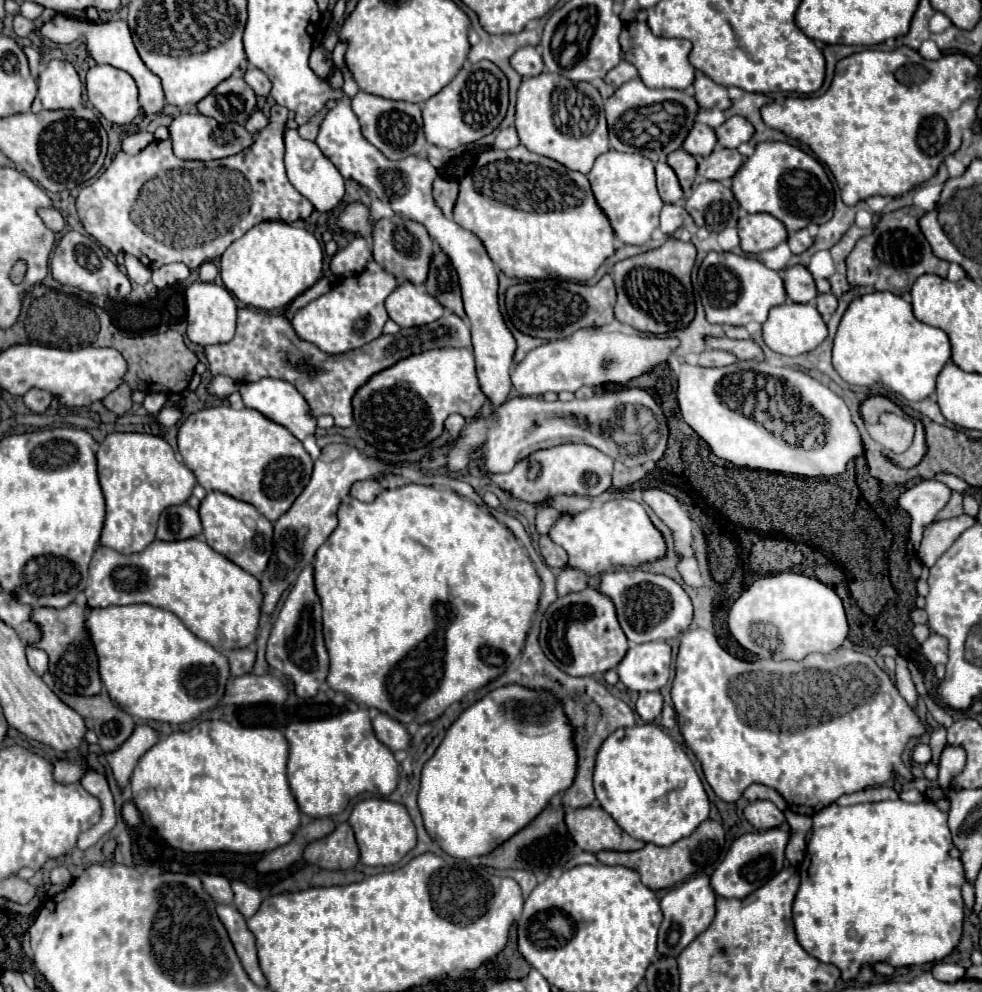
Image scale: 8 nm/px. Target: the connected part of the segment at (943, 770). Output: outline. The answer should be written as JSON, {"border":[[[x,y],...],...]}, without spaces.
{"border":[[[944,745],[942,753],[940,753],[940,761],[938,761],[938,783],[944,789],[950,789],[956,775],[960,775],[960,771],[964,771],[964,763],[966,763],[966,751],[964,747],[956,747],[956,745]]]}

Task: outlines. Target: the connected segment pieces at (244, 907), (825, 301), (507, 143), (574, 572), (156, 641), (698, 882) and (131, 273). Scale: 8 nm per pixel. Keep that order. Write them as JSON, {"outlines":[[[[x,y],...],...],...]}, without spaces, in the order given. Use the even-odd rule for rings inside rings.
{"outlines":[[[[232,881],[232,891],[234,891],[234,907],[244,915],[244,919],[250,919],[260,907],[262,901],[260,891],[248,887],[242,881]]],[[[824,293],[824,295],[818,295],[816,297],[816,307],[818,307],[818,313],[820,315],[832,315],[836,311],[836,297],[832,293]]],[[[508,127],[508,129],[502,129],[498,135],[496,135],[496,141],[494,141],[494,147],[496,149],[512,149],[518,145],[518,135],[516,135],[516,129],[514,127]]],[[[564,569],[556,579],[558,595],[568,595],[574,591],[582,591],[586,587],[586,575],[578,569]]],[[[146,603],[90,607],[84,627],[88,627],[88,633],[92,635],[92,643],[96,647],[103,689],[112,701],[124,707],[130,715],[142,721],[186,723],[212,709],[222,699],[224,685],[230,679],[228,659],[212,645],[190,633],[174,613]]],[[[698,875],[698,877],[690,877],[686,881],[682,881],[680,885],[672,887],[660,901],[664,919],[658,931],[658,959],[664,959],[664,955],[674,955],[674,951],[682,951],[684,947],[688,947],[688,943],[692,943],[692,939],[696,939],[696,935],[700,935],[714,919],[714,899],[716,893],[710,887],[710,881],[706,875]]],[[[126,255],[126,271],[128,271],[128,279],[138,285],[146,285],[152,275],[152,271],[132,255]]]]}

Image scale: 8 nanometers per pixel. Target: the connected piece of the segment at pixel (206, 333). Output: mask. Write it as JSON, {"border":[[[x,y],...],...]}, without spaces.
{"border":[[[192,283],[186,289],[186,321],[188,321],[188,339],[194,345],[208,347],[228,343],[234,337],[236,329],[236,301],[234,297],[216,283]]]}

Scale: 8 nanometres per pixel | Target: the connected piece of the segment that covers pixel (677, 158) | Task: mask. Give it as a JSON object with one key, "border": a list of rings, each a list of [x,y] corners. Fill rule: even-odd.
{"border":[[[680,149],[680,151],[672,151],[672,155],[668,155],[666,163],[674,169],[674,173],[688,197],[692,191],[694,177],[696,177],[696,159],[692,155],[688,155],[684,149]]]}

